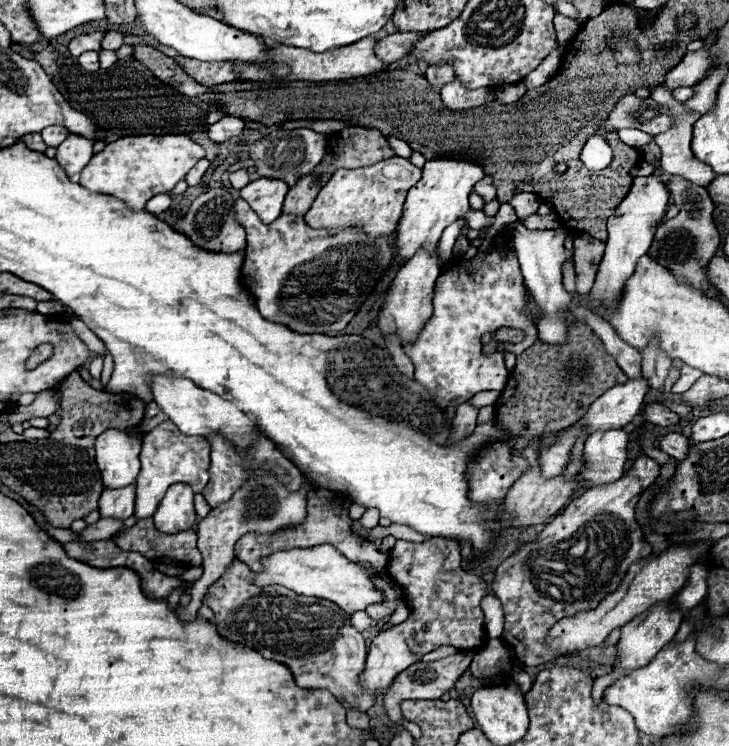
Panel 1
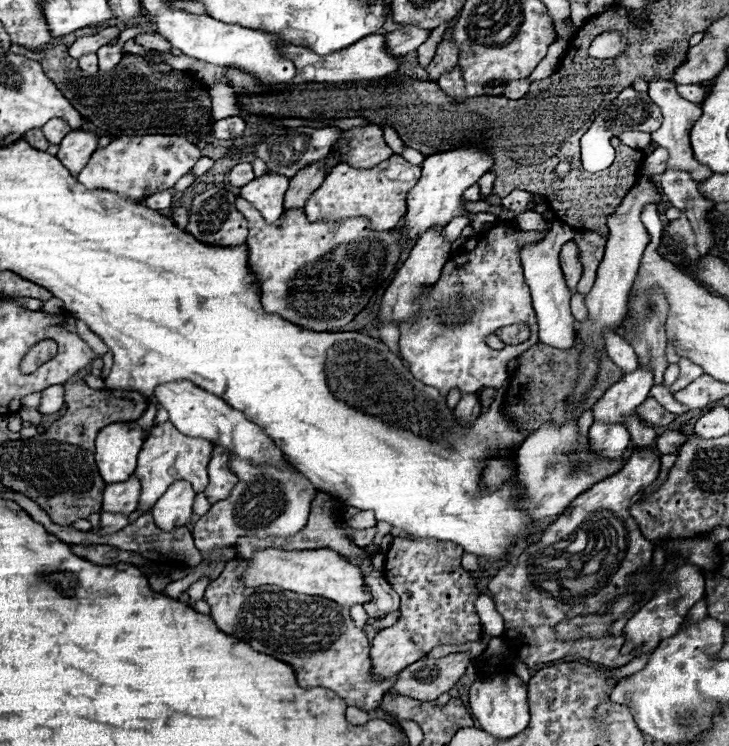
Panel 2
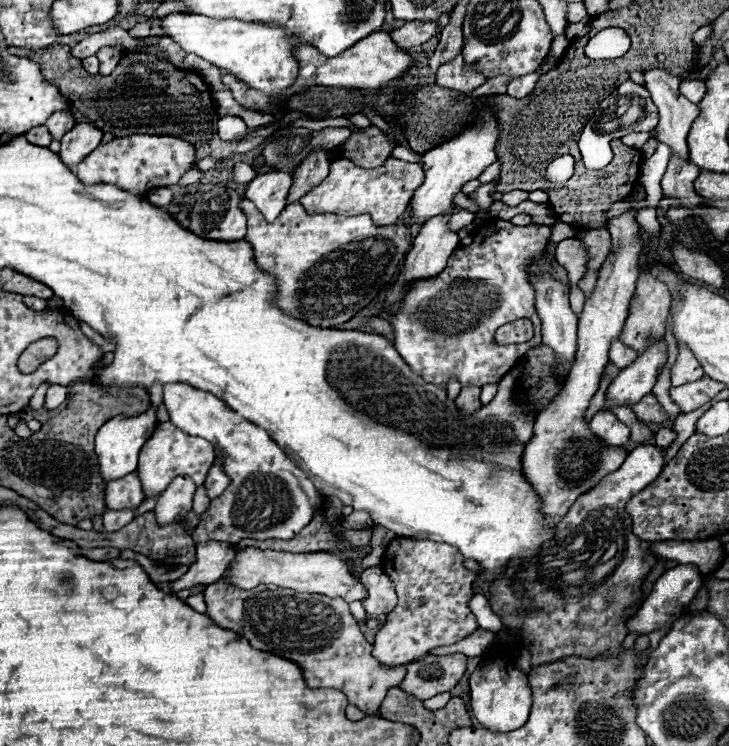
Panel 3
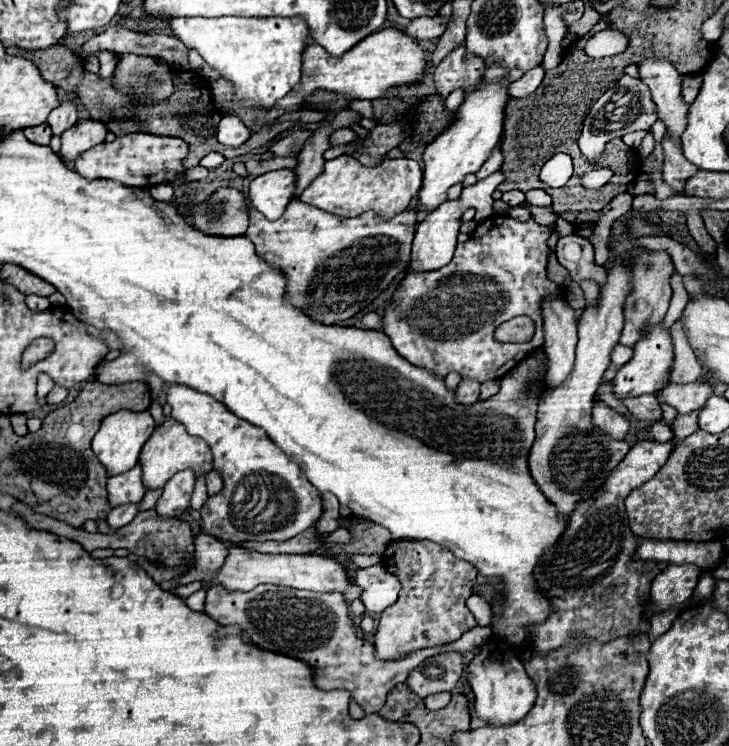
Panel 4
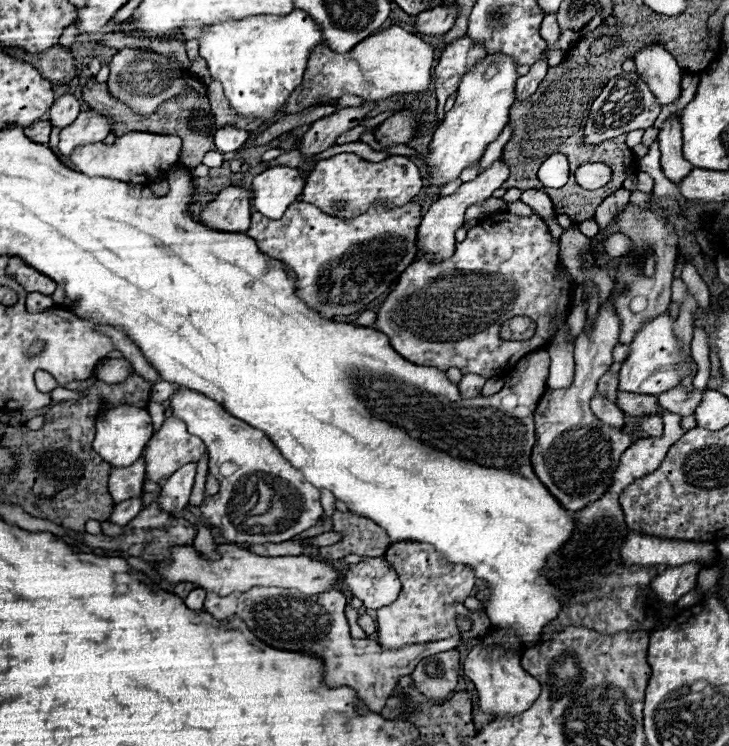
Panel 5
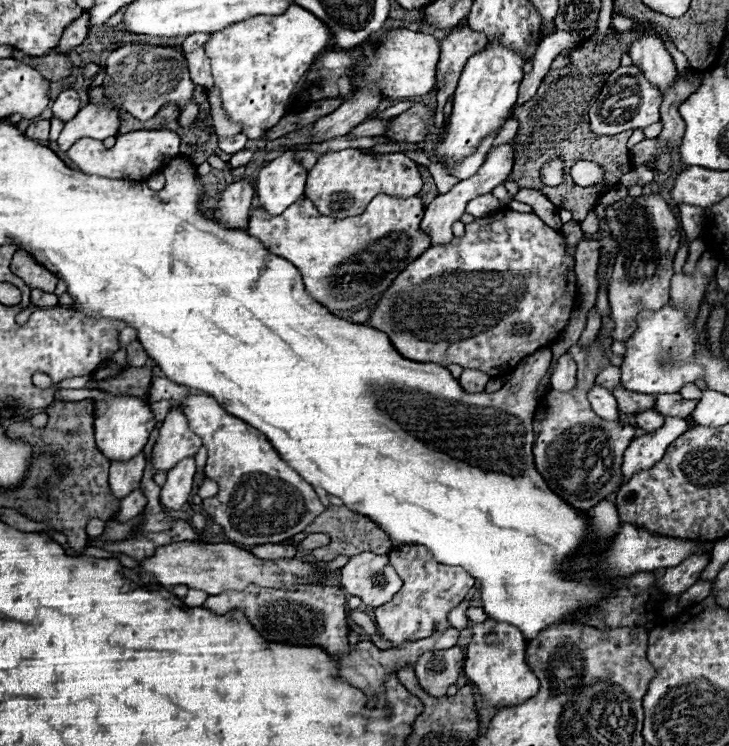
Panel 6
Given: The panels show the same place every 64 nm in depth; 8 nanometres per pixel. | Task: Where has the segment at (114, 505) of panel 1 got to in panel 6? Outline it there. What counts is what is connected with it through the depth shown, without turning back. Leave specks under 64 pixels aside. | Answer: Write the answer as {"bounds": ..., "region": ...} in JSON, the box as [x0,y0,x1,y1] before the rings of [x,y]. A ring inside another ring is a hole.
{"bounds":[110,452,144,498],"region":[[[144,452],[136,454],[128,462],[110,462],[110,488],[116,498],[124,498],[126,494],[130,494],[130,490],[134,490],[134,486],[140,484],[144,464]]]}

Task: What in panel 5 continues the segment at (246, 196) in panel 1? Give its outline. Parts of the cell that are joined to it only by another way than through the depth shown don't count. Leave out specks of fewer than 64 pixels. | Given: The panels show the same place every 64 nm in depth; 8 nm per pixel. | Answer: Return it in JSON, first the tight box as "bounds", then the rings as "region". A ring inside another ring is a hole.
{"bounds":[252,166,304,218],"region":[[[272,166],[252,180],[254,208],[268,218],[280,218],[284,210],[298,200],[304,178],[298,168]]]}

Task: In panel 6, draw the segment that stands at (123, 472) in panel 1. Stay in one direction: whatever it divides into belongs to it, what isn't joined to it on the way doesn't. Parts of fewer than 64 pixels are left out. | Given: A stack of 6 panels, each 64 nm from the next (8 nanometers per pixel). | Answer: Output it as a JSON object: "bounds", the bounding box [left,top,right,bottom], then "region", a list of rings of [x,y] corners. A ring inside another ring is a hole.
{"bounds":[56,388,156,460],"region":[[[76,388],[76,390],[58,390],[56,400],[94,400],[96,404],[102,404],[102,412],[96,416],[96,444],[102,454],[110,460],[130,460],[134,454],[138,454],[146,442],[150,432],[156,428],[156,418],[148,402],[140,400],[138,396],[114,396],[96,388]]]}

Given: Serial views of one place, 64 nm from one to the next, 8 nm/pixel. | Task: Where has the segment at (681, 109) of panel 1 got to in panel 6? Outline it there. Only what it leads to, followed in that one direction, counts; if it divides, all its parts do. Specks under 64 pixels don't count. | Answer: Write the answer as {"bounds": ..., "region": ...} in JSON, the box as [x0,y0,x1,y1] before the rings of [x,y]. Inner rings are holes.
{"bounds":[628,34,676,92],"region":[[[642,34],[636,42],[632,42],[628,54],[632,56],[632,62],[642,68],[646,78],[650,78],[650,82],[654,82],[662,92],[666,92],[670,78],[676,74],[676,66],[662,40],[652,34]]]}

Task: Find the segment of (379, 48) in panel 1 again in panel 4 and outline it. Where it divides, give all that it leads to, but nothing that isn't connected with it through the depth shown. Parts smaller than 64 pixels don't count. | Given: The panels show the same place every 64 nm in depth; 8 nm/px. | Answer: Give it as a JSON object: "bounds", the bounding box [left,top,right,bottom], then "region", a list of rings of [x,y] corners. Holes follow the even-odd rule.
{"bounds":[404,14,448,42],"region":[[[440,14],[436,16],[420,16],[420,18],[414,18],[406,28],[404,32],[412,38],[416,38],[418,42],[422,40],[430,40],[430,38],[438,38],[444,34],[446,26],[448,26],[448,18],[442,18]]]}

